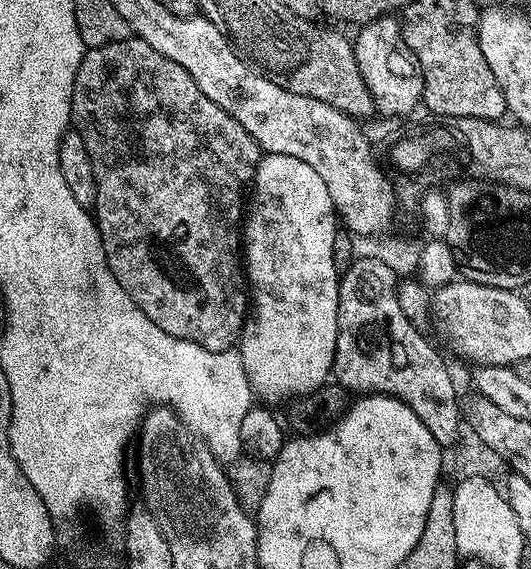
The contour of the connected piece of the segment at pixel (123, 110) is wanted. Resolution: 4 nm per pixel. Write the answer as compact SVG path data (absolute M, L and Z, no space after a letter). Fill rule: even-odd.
M138 38L109 42L105 46L88 48L84 51L82 62L75 66L71 124L73 130L81 134L81 142L85 142L85 150L89 150L89 158L93 162L93 174L97 178L97 202L93 215L101 234L107 265L117 278L117 282L121 282L129 298L133 298L136 306L153 323L161 326L165 334L173 334L173 338L205 346L205 350L232 351L243 331L243 322L249 315L249 285L245 275L245 264L241 259L241 221L245 216L245 193L255 179L255 171L261 159L259 143L251 137L249 130L245 130L245 126L241 126L241 122L237 122L237 118L221 110L217 102L206 96L201 86L193 82L185 66L177 66L173 58L157 54L157 50L149 46L149 42Z

